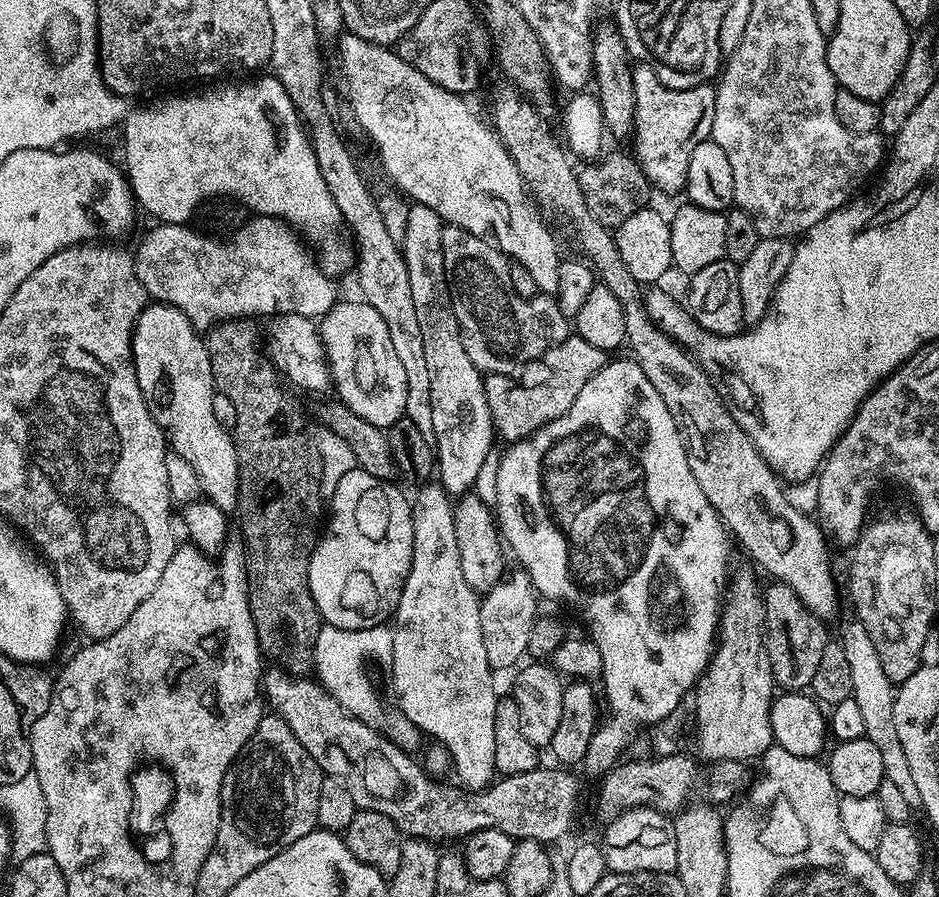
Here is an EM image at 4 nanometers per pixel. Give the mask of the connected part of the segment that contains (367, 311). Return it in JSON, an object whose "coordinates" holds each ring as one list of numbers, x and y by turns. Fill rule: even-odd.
{"coordinates":[[363,299,337,302,319,321,320,342,325,361,332,375,332,388,337,392,339,403,342,403,358,418,365,419,377,428,386,430,394,422,405,419,406,410,406,370,400,364,382,322,382,314,374,306,364,303]]}

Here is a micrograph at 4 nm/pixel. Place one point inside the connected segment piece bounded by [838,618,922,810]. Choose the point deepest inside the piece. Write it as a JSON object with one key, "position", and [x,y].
{"position":[875,694]}

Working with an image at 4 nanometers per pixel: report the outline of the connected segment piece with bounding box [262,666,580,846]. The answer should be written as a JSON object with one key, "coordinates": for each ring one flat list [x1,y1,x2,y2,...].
{"coordinates":[[272,666,263,673,262,695,269,705,274,707,275,715,280,716,294,730,294,738,302,742,306,754,314,758,325,777,335,783,346,786,350,790,350,798,354,798,357,809,374,810,378,814,386,814,394,826,405,837,414,840,441,842,440,840,463,841,483,828,497,828,513,840,536,840,545,846,552,846,555,840,560,840,572,828,576,820,576,803,580,800,580,784,571,776,571,771,560,766,541,766,526,774,500,776,495,782,483,790,465,790,463,787,451,788,442,784,439,779,428,775,419,763,412,761,413,757,388,739,383,731,373,725,354,718,332,697,323,684,315,679,303,680,303,675,293,674,279,666]]}

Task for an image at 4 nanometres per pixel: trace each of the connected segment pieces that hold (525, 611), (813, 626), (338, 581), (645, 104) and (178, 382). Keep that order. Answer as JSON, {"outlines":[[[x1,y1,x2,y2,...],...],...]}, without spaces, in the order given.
{"outlines":[[[516,570,513,576,512,573,505,575,501,583,483,593,480,601,480,621,486,642,488,664,493,670,512,667,515,669,525,659,530,642,530,630,538,619,536,600,538,601,538,593,533,588,527,572,523,570]],[[772,582,769,585,769,588,763,589,762,595,764,598,764,645,772,667,772,678,777,689,784,692,803,693,812,683,814,674,818,670,818,662,822,658,822,650,826,650,830,636,824,629,827,628,825,621,814,615,804,605,802,598,798,598,798,594,794,594,794,590,790,590,790,586,779,582]],[[354,467,342,475,337,489,330,497,332,521,328,524,328,533,325,536,323,533,316,541,308,575,310,594,314,594,314,602,324,624,357,632,379,624,387,625,395,617,404,583,410,574,414,546,412,506,409,497,404,497,396,486,395,483,379,480,374,474,366,474,366,470]],[[646,62,632,68,636,122,634,159,644,172,649,185,660,192,676,192,684,188,690,154,698,142,709,139,714,122,716,90,711,83,693,88,668,88,650,70]],[[149,303,136,317,132,328,132,361,142,390,144,400,152,410,152,416,164,429,171,447,194,468,200,491,211,503,216,504,225,514,231,513,240,497,238,458,236,442,231,431,214,414,214,398,217,396,216,383,210,370,210,354,205,337,178,310,169,304]]]}

